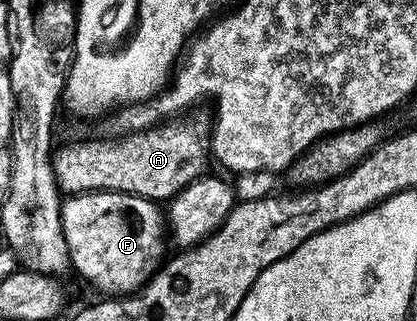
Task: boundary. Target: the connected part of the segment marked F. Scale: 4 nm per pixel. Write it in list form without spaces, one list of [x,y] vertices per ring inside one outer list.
[[[95,190],[89,194],[74,194],[61,201],[60,219],[62,220],[62,232],[66,236],[71,269],[77,270],[86,281],[93,282],[101,290],[101,295],[135,294],[156,273],[165,257],[166,218],[161,207],[148,198],[133,194],[119,194],[113,190]]]

